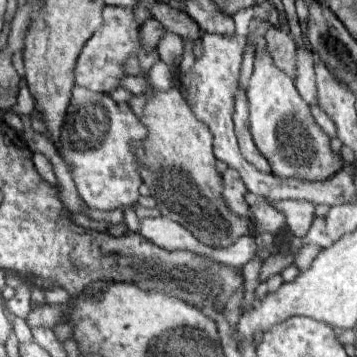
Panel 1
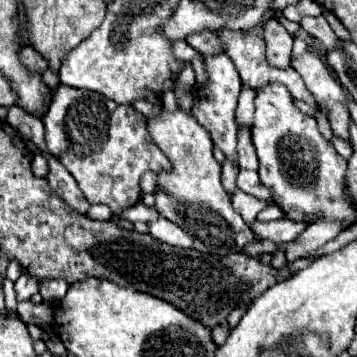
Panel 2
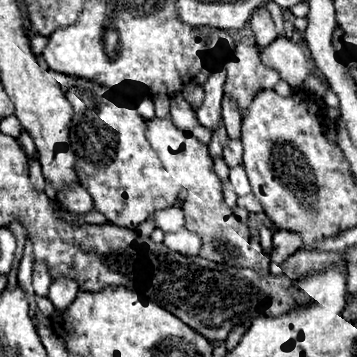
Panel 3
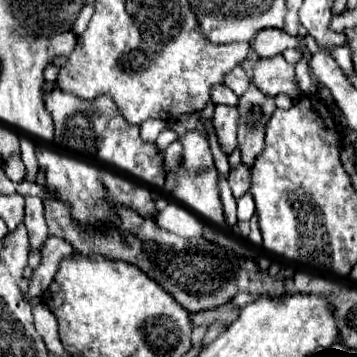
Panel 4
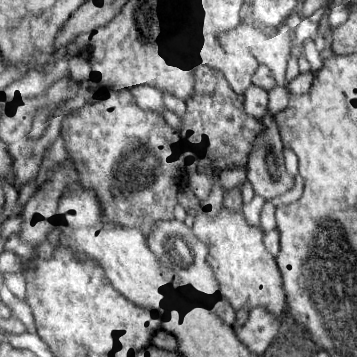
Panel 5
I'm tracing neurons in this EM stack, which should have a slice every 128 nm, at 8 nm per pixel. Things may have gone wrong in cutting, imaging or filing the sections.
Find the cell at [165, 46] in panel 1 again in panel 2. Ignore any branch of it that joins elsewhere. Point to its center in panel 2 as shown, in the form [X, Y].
[184, 53]

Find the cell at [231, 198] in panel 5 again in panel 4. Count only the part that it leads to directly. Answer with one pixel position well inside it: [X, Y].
[241, 179]

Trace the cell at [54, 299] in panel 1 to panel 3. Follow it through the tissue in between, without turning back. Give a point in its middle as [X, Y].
[63, 293]

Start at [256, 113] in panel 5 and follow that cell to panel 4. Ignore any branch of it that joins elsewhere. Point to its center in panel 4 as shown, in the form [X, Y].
[226, 117]

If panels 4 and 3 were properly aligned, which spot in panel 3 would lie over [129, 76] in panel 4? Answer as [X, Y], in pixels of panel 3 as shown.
[122, 57]

